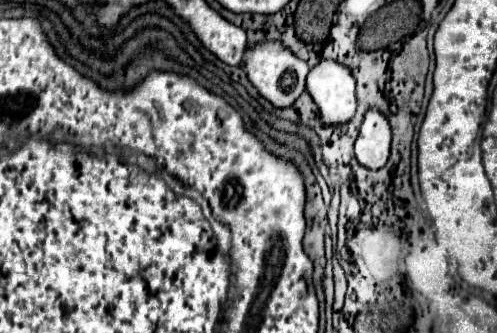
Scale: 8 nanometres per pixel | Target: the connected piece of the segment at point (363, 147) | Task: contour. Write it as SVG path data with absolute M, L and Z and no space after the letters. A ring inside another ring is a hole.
M370 107L364 113L356 139L356 159L368 169L384 167L390 155L390 139L392 131L386 115L380 109Z

